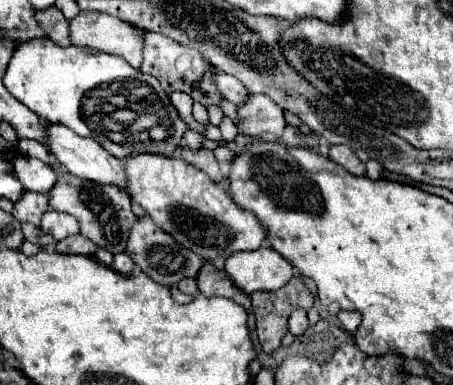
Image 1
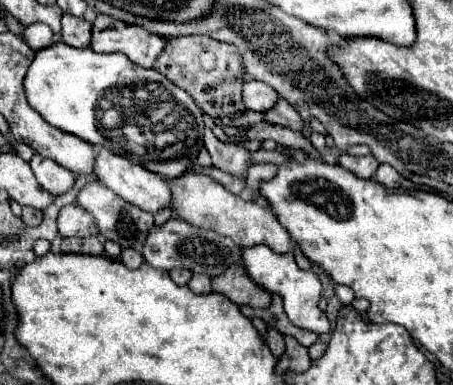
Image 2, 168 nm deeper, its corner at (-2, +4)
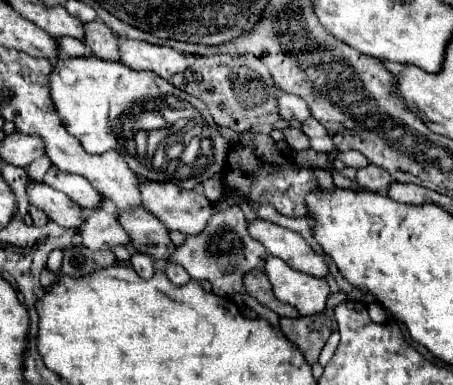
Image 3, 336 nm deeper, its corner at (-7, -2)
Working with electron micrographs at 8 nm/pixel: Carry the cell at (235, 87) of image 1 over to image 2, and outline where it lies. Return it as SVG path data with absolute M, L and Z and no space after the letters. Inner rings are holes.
M245 80L243 82L243 104L249 110L265 112L277 100L279 100L279 94L271 86L267 86L263 82L257 82L257 80Z

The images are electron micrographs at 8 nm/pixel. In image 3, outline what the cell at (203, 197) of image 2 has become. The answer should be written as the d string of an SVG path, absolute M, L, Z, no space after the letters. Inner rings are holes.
M254 220L248 224L248 230L250 236L260 240L272 256L282 258L294 270L312 274L316 278L328 276L328 264L324 256L316 254L298 232L282 228L268 220Z

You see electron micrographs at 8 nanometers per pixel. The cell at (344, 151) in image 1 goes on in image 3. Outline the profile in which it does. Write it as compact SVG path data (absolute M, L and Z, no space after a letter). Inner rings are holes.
M366 166L366 168L358 170L356 182L358 182L362 188L370 190L370 192L386 192L388 186L392 184L392 176L390 176L384 168Z

